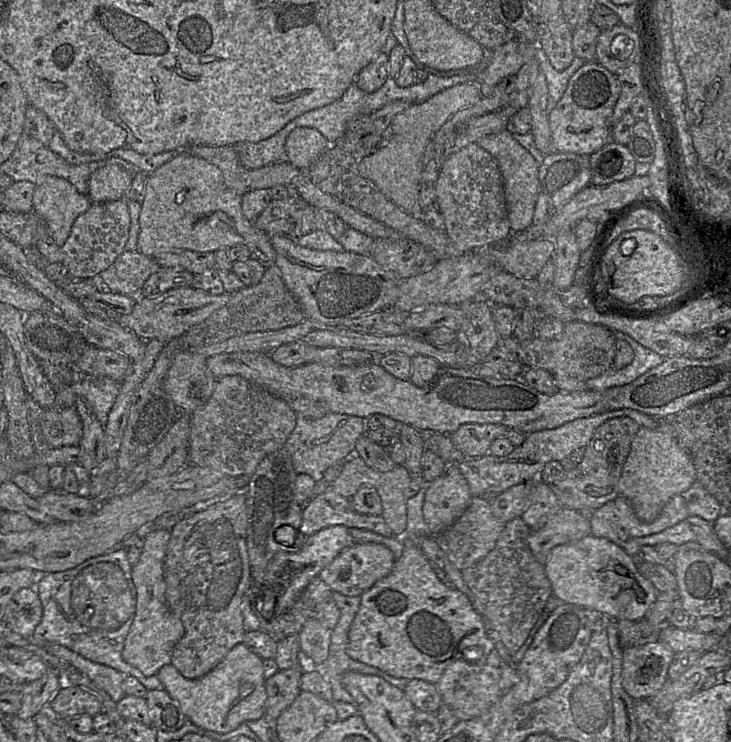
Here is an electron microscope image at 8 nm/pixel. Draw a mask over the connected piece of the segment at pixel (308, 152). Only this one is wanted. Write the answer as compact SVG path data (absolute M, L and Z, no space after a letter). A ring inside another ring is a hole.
M307 127L296 128L286 139L287 161L301 170L307 170L329 146L330 143L318 130Z

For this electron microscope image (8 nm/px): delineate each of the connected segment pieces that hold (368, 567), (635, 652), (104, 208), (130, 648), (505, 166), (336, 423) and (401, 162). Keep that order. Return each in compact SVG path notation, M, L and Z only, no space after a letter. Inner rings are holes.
M354 543L343 549L329 565L321 570L318 576L332 591L346 596L361 596L391 572L395 561L393 552L383 544Z
M660 640L625 648L623 680L629 694L637 700L650 699L658 693L669 679L668 671L675 654L671 647Z
M123 198L91 204L89 209L74 221L67 240L60 247L61 265L67 270L72 280L94 278L109 268L125 250L131 223L127 202Z
M149 530L143 537L139 560L132 566L132 580L137 592L136 612L124 639L121 656L146 676L156 675L162 666L170 663L172 650L184 635L181 621L170 611L166 600L164 561L169 539L170 530Z
M507 129L487 135L477 143L488 151L500 166L506 182L512 232L521 232L527 229L532 224L534 209L539 195L539 163Z
M329 413L318 419L297 414L295 428L283 446L291 456L297 475L308 474L318 482L330 466L353 455L358 439L367 431L366 419L339 413Z
M466 82L448 87L423 102L413 103L398 113L383 134L380 146L372 154L359 159L360 174L372 181L385 197L416 219L424 220L420 201L422 160L436 132L464 107L476 103L484 95L479 82Z

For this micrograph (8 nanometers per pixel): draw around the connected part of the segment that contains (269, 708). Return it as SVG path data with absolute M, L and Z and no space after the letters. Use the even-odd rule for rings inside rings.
M279 669L276 674L265 680L266 715L268 717L277 719L293 703L301 691L302 673L302 670Z

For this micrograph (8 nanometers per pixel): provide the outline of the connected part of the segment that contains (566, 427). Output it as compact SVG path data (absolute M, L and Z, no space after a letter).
M634 408L623 409L627 410L618 412L617 409L606 411L600 414L578 418L556 428L544 429L527 434L526 440L506 456L495 456L491 453L487 453L479 458L465 458L461 462L447 464L458 465L459 470L468 482L472 496L483 498L483 495L486 493L499 495L515 485L527 481L534 481L550 461L570 459L572 460L573 468L576 454L580 452L583 454L584 447L593 439L599 427L613 418L629 417L647 428L656 428L660 424L660 420L654 419L652 416L639 410Z

